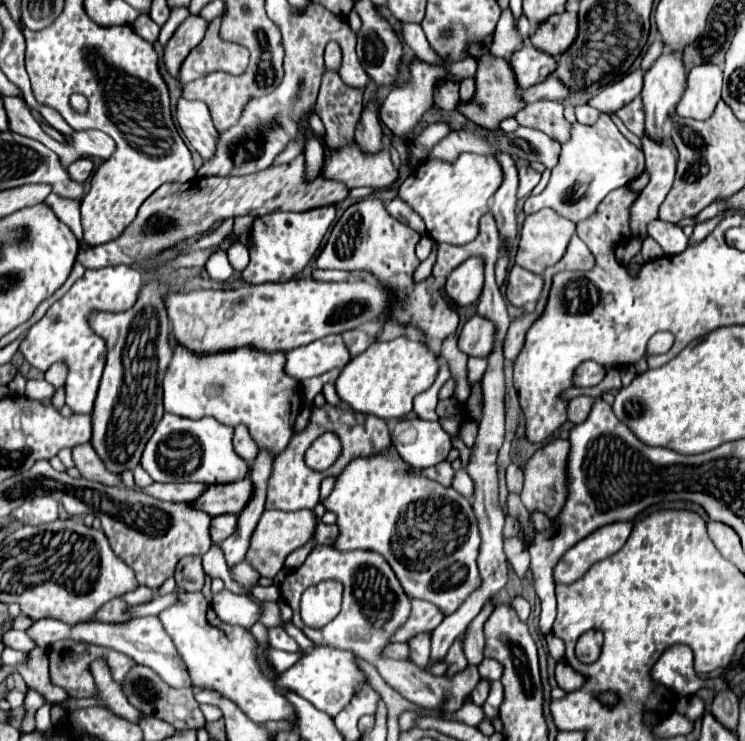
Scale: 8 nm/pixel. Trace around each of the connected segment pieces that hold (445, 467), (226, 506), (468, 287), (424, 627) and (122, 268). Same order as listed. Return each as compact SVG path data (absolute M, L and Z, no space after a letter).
M443 461L443 463L439 463L439 465L435 465L435 467L427 467L427 469L415 469L415 471L411 471L411 473L417 473L417 475L423 475L423 477L429 477L429 479L439 481L441 485L447 485L447 487L449 487L455 471L451 469L449 461Z
M241 479L229 485L211 485L197 499L191 501L193 509L201 509L207 515L223 515L223 513L239 513L251 499L251 479Z
M473 255L465 263L461 263L445 283L445 293L459 307L471 305L479 299L483 283L485 283L485 261L479 255Z
M413 599L411 619L407 619L407 623L403 623L403 627L399 627L393 633L393 637L401 637L401 641L407 641L411 635L417 635L423 631L433 631L441 621L443 621L443 613L433 603Z
M111 265L95 271L85 271L85 275L57 303L51 305L45 317L29 329L29 335L21 343L19 351L39 371L47 371L47 367L55 361L67 361L69 375L65 383L67 387L65 403L71 407L73 413L91 415L107 355L103 339L89 325L89 315L93 311L111 311L111 313L127 311L129 307L135 305L139 289L141 289L141 273L131 265Z

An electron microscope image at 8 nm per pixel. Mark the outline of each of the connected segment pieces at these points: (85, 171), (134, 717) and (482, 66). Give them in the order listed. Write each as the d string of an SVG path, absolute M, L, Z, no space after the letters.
M77 159L77 161L73 161L69 167L67 167L67 173L69 173L69 177L73 179L73 181L85 181L89 175L91 175L91 171L93 171L93 163L89 161L89 159Z
M103 659L95 661L91 665L91 671L95 675L97 681L97 691L99 691L99 699L103 699L111 711L115 711L115 715L121 715L123 719L131 721L131 723L139 723L143 713L139 709L135 709L123 695L121 687L111 679L111 671L107 671L107 667L103 665Z
M485 53L479 59L479 67L475 73L475 95L470 103L459 102L457 111L471 120L475 125L497 133L499 131L499 123L507 117L513 117L517 111L521 111L521 107L525 107L525 103L521 101L519 93L517 93L517 81L515 75L507 63L507 59L495 59L489 53Z

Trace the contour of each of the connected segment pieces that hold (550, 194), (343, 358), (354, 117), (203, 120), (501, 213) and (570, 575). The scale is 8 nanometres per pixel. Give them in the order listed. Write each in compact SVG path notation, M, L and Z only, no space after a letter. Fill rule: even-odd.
M601 115L593 125L575 123L571 139L563 143L559 163L551 171L549 185L545 187L543 193L527 197L525 215L549 207L573 223L585 221L597 211L599 203L605 199L607 193L631 183L643 171L645 171L643 151L623 137L623 133L615 127L609 115Z
M329 335L327 339L317 339L307 347L297 347L287 353L285 371L297 381L323 375L331 369L341 369L349 363L351 355L343 345L341 335Z
M329 43L327 45L327 49L325 49L325 65L327 65L327 71L323 75L323 83L321 83L319 99L317 99L317 105L315 105L315 113L319 115L324 124L325 131L327 131L327 143L329 143L329 147L343 147L343 145L351 143L355 125L361 119L365 89L349 87L337 75L337 69L341 65L341 49L339 49L337 43Z
M181 97L177 101L177 123L189 143L201 153L201 157L205 161L211 159L211 155L215 153L217 131L211 123L207 105L203 101L189 101Z
M495 153L495 159L499 161L503 169L503 183L499 191L493 195L491 201L491 213L495 215L495 221L499 221L499 233L501 241L507 243L515 237L517 233L517 223L515 223L515 205L517 205L517 163L509 153Z
M619 521L619 523L605 525L599 531L593 531L591 537L581 539L555 565L553 569L555 583L569 585L581 579L591 565L613 555L625 545L625 539L629 537L631 527L633 527L631 521Z

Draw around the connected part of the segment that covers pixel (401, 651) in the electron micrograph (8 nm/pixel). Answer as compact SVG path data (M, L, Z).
M391 643L383 649L383 655L389 659L407 659L409 647L405 643Z

